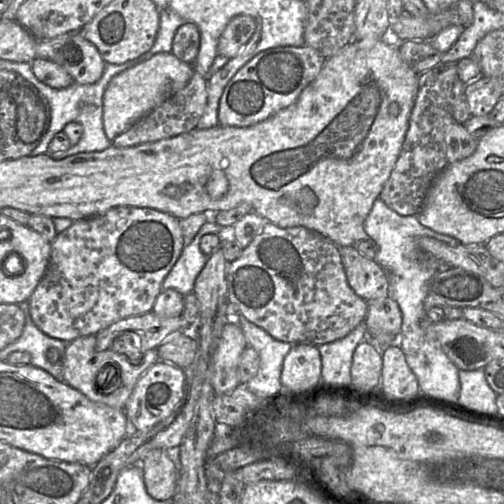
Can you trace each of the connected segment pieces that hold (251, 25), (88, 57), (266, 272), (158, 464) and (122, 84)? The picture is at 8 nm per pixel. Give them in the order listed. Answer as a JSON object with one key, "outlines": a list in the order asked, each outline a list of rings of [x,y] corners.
{"outlines":[[[[236,16],[223,31],[217,53],[227,59],[234,58],[245,47],[256,30],[256,22],[251,16]]],[[[79,31],[38,41],[36,57],[59,64],[74,82],[83,85],[97,82],[106,64],[97,47],[81,36]]],[[[267,223],[262,232],[226,269],[231,315],[239,314],[277,341],[319,347],[347,336],[367,314],[368,303],[349,287],[339,247],[305,227],[281,228]]],[[[166,450],[148,452],[141,468],[147,493],[157,501],[171,501],[178,489],[177,467],[167,456]]],[[[161,52],[114,76],[103,97],[103,128],[107,138],[113,141],[173,93],[187,85],[193,74],[193,65],[180,61],[172,52]]]]}

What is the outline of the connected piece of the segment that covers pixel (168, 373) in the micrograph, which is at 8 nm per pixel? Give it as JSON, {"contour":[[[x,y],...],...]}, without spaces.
{"contour":[[[158,361],[138,379],[134,390],[125,406],[125,413],[130,428],[146,433],[158,423],[172,419],[185,398],[184,371],[173,364]]]}

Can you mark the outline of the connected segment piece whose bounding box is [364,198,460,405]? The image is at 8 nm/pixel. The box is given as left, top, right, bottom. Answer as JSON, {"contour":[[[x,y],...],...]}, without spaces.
{"contour":[[[377,198],[364,222],[365,238],[371,240],[376,246],[375,261],[384,269],[389,282],[389,296],[397,302],[401,314],[402,324],[398,336],[398,346],[402,349],[406,362],[411,371],[417,378],[421,393],[418,394],[419,399],[442,401],[453,405],[460,404],[457,402],[459,397],[459,369],[448,359],[440,346],[434,341],[429,341],[425,336],[424,321],[425,310],[424,301],[428,295],[428,283],[434,276],[433,270],[428,270],[420,262],[420,251],[417,247],[417,239],[422,236],[432,237],[442,241],[450,246],[455,246],[457,239],[437,233],[427,227],[421,225],[417,216],[402,216],[389,208],[383,200]]]}

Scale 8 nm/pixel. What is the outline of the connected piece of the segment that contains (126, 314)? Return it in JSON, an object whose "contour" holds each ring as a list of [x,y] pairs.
{"contour":[[[115,207],[102,215],[73,221],[68,229],[56,236],[50,243],[50,247],[51,254],[47,271],[27,302],[29,304],[30,317],[34,325],[43,334],[69,343],[80,337],[96,335],[101,330],[120,320],[151,312],[158,295],[162,291],[162,283],[181,256],[185,244],[180,220],[175,216],[149,208]]]}

